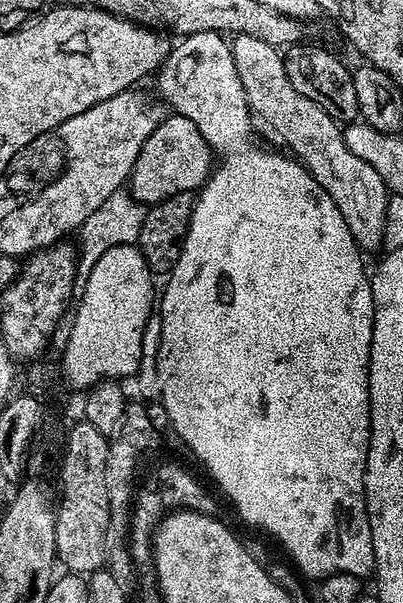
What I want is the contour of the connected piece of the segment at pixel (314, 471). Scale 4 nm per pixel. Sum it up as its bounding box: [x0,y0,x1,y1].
[158,32,376,582]

